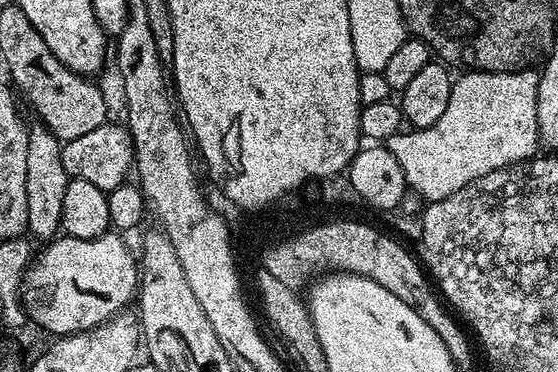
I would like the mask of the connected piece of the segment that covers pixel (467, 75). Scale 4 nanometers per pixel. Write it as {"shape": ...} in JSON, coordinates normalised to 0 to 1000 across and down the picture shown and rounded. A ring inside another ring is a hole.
{"shape":[[[837,188],[824,204],[830,207],[808,228],[797,306],[776,339],[719,349],[690,382],[724,460],[728,503],[765,543],[805,532],[805,522],[819,522],[819,511],[884,457],[952,427],[970,398],[962,339],[964,191]]]}

